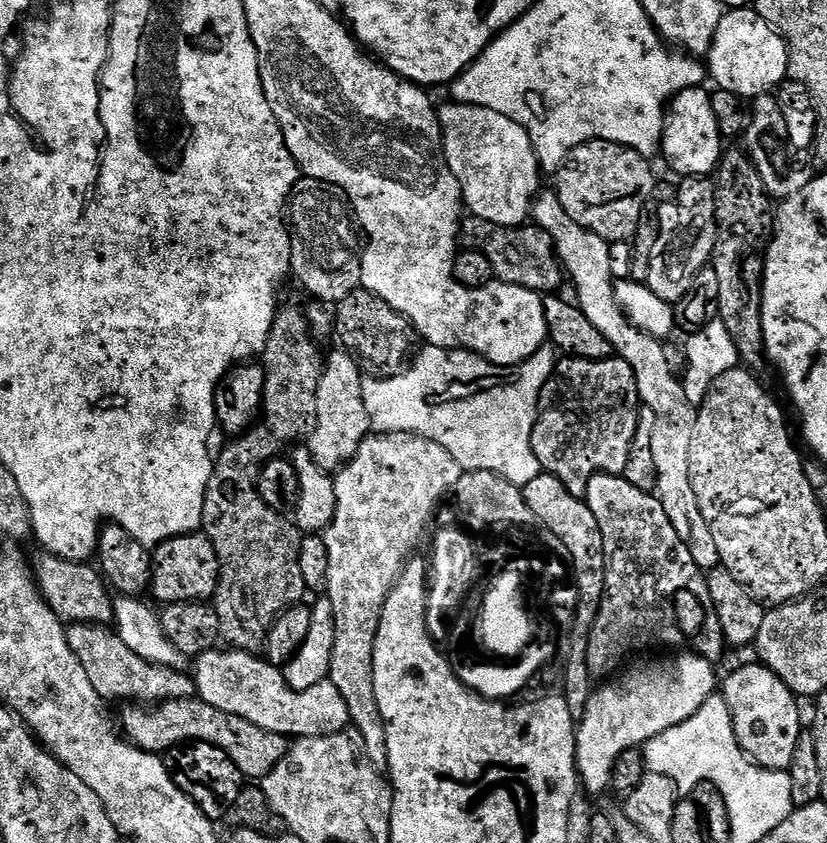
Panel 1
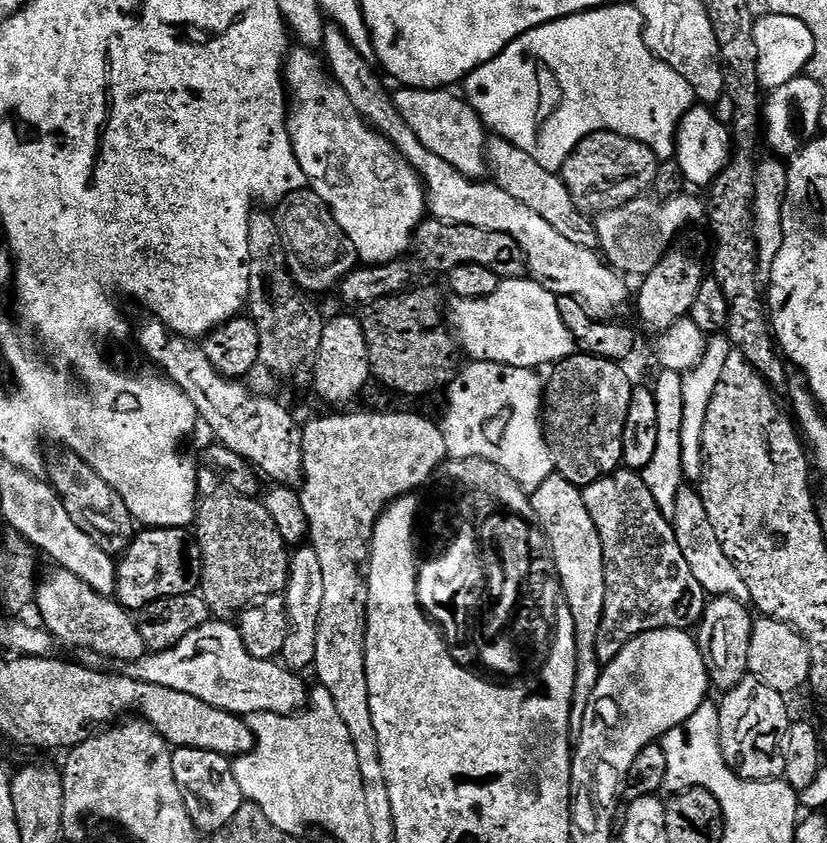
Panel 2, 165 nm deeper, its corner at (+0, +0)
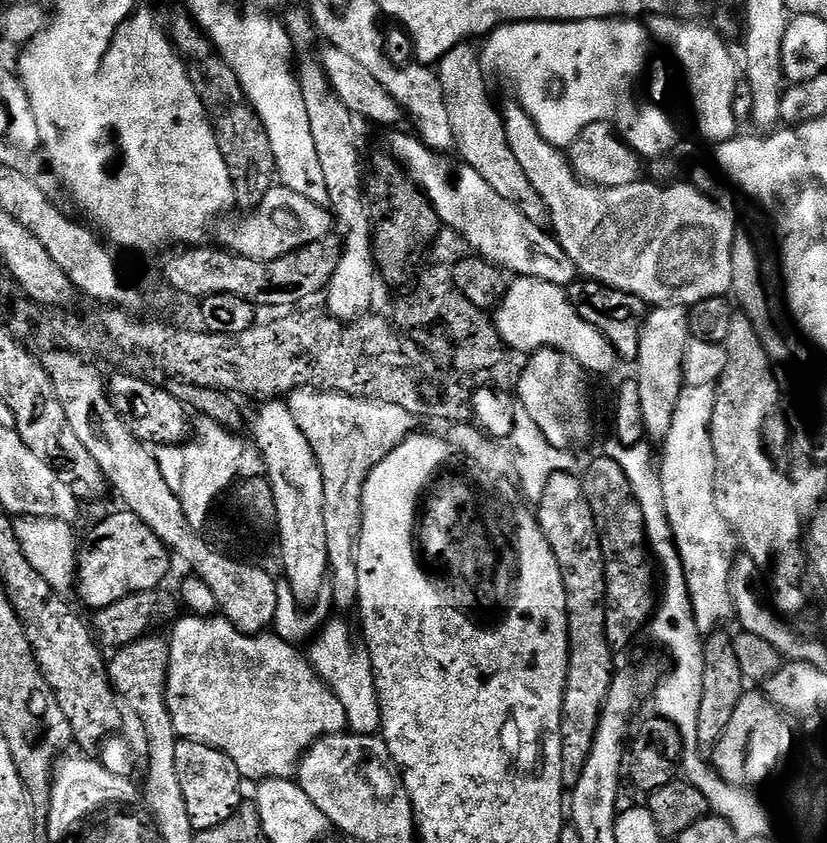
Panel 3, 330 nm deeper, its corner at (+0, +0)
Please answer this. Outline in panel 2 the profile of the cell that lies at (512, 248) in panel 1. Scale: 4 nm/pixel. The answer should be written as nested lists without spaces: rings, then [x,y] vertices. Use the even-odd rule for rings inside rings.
[[[435,218],[429,219],[416,229],[414,243],[403,258],[391,260],[388,264],[375,266],[357,266],[349,276],[345,276],[338,285],[338,293],[348,304],[367,306],[375,300],[387,296],[395,296],[397,292],[405,291],[411,285],[415,276],[428,276],[431,272],[446,274],[458,266],[473,264],[486,266],[486,270],[494,270],[501,280],[523,280],[529,275],[528,259],[522,254],[522,246],[512,244],[508,256],[512,260],[496,261],[496,244],[512,244],[510,234],[498,234],[494,230],[478,230],[478,226],[462,226],[461,224],[446,224]]]

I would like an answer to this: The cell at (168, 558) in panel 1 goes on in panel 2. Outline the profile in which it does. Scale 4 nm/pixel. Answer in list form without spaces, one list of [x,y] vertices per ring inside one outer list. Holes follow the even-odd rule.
[[[149,528],[137,531],[132,544],[119,557],[116,565],[115,599],[129,612],[139,613],[141,608],[167,596],[190,596],[199,589],[202,578],[202,554],[193,533],[188,528]]]

